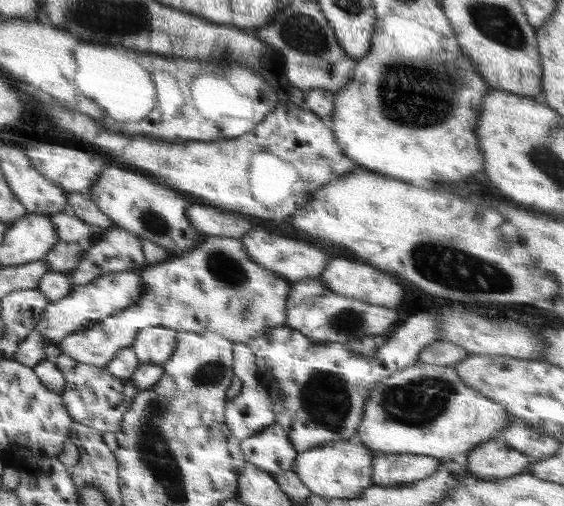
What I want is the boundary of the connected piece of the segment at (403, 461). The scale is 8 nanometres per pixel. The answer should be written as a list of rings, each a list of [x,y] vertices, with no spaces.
[[[374,453],[372,486],[393,487],[424,480],[442,463],[432,456],[412,453]]]

